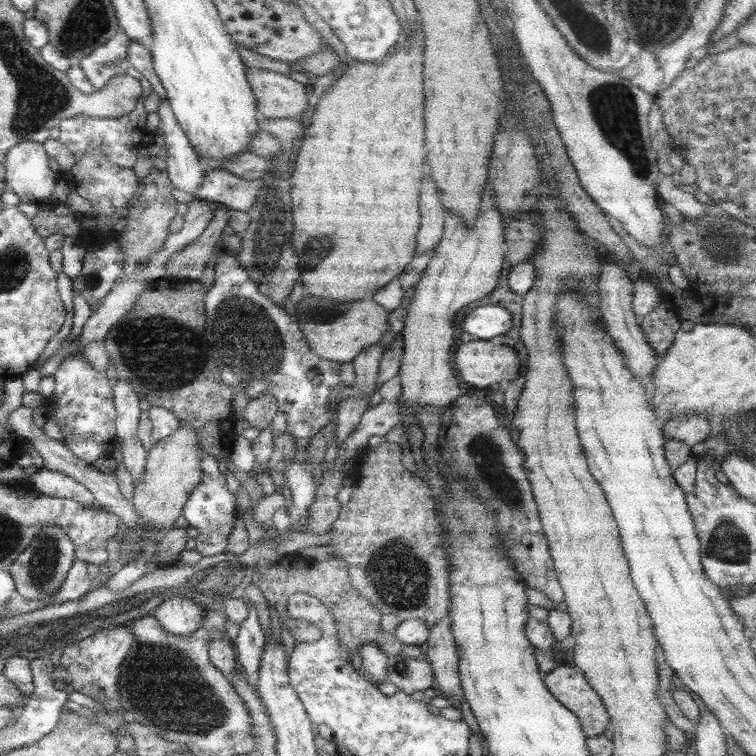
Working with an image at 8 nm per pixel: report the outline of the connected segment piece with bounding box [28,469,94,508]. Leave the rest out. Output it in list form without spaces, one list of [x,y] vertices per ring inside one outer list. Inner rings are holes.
[[[48,469],[30,471],[28,480],[36,490],[46,496],[72,499],[84,508],[94,508],[94,495],[90,490],[61,472],[52,472]]]

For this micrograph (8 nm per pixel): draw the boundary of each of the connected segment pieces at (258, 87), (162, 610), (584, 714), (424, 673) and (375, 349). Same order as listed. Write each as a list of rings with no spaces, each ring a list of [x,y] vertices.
[[[248,67],[246,76],[256,98],[258,121],[300,118],[309,108],[311,87],[272,70]]]
[[[180,595],[164,598],[154,609],[154,618],[170,635],[188,637],[201,626],[206,608],[198,602]]]
[[[569,663],[560,664],[543,680],[546,689],[579,718],[587,738],[603,735],[610,715],[582,672]]]
[[[406,656],[387,657],[387,679],[398,689],[412,695],[416,691],[430,689],[433,682],[433,669],[424,659]]]
[[[379,342],[370,344],[368,348],[364,348],[354,360],[351,361],[354,374],[356,376],[355,384],[352,388],[348,388],[353,395],[357,391],[364,391],[368,395],[375,390],[376,378],[378,378],[379,364],[382,360],[386,347]]]

